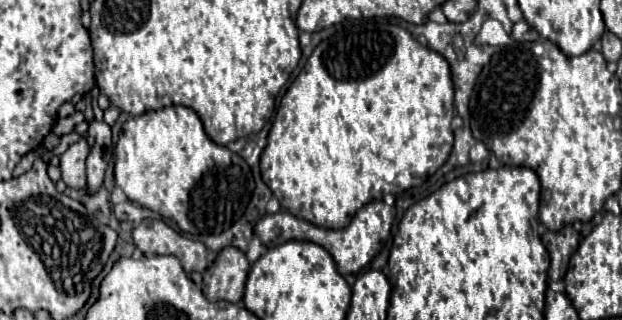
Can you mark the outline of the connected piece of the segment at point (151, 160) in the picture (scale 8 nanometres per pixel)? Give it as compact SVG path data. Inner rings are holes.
M169 105L159 111L147 111L137 117L129 117L119 133L119 141L114 146L114 178L123 193L167 219L173 219L183 233L199 235L219 235L229 229L251 201L255 183L249 165L237 153L223 145L213 143L203 131L203 123L197 113L183 105Z

